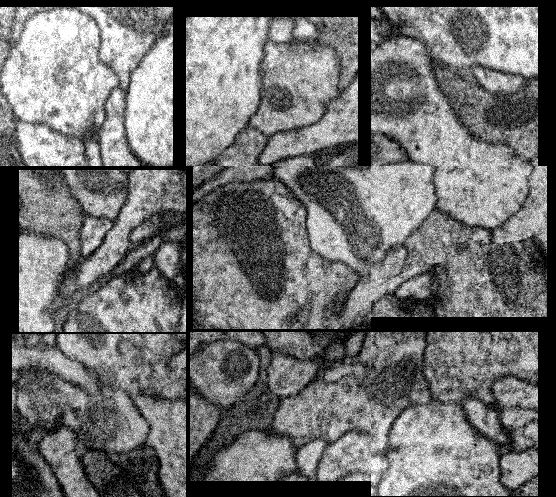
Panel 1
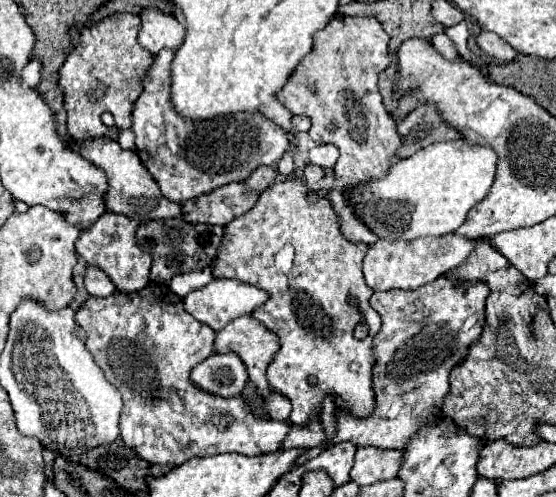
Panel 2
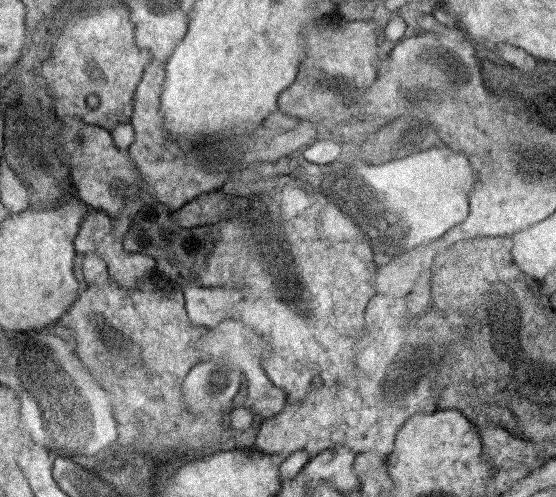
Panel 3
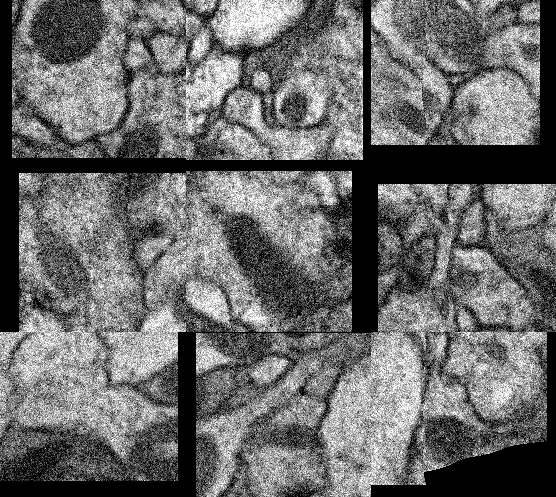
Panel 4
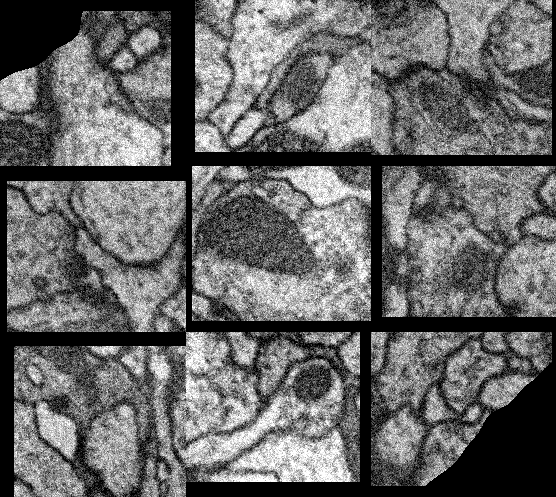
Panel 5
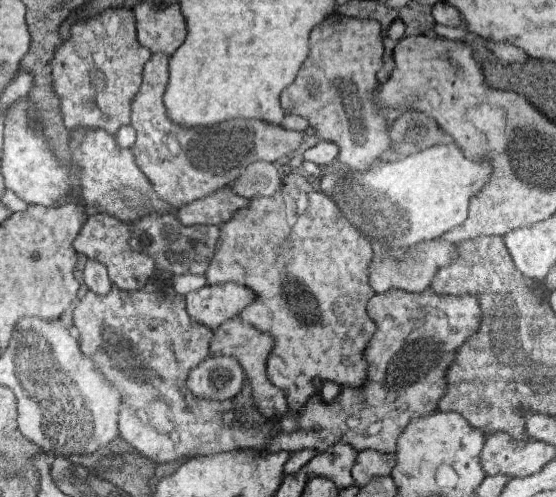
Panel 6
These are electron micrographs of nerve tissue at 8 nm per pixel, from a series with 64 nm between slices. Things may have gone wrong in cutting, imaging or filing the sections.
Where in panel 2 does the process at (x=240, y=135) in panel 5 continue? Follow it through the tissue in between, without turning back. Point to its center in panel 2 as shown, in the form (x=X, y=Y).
(x=326, y=156)

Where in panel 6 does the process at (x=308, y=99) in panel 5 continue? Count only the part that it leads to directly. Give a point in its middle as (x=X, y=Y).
(x=413, y=132)

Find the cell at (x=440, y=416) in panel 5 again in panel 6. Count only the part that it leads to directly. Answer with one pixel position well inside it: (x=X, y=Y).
(x=298, y=460)

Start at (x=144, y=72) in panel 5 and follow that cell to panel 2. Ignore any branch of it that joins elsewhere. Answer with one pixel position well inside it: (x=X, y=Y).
(x=337, y=86)

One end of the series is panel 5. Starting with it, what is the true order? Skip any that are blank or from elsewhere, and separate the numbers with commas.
5, 1, 4, 3, 6, 2

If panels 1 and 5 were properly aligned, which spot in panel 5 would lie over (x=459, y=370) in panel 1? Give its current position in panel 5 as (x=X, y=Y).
(x=510, y=207)

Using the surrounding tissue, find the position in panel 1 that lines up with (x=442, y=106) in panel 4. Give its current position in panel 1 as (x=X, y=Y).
(x=77, y=317)

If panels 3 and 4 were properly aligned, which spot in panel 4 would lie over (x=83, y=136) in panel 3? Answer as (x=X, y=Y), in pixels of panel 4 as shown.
(x=503, y=312)

